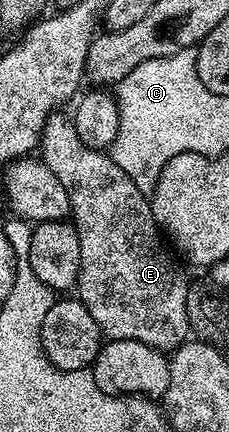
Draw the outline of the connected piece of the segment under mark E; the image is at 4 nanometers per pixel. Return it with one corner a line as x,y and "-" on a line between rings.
57,110
47,118
40,143
40,159
60,178
60,186
68,190
72,220
80,238
80,274
76,285
77,299
96,318
103,337
112,340
135,340
144,342
167,354
181,347
191,335
188,318
188,290
191,281
186,280
182,268
166,253
163,233
160,231
150,209
147,193
142,192
116,166
105,151
89,148
76,134
76,126
65,111

